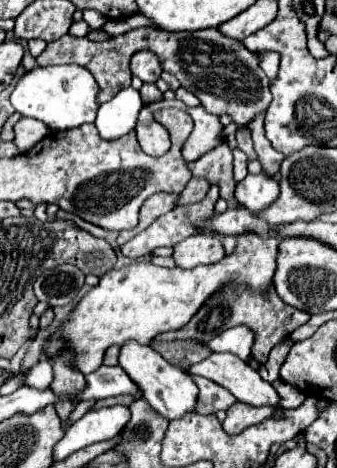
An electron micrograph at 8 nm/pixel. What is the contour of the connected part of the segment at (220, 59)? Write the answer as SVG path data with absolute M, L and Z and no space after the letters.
M136 28L122 36L104 40L104 42L92 42L88 38L76 38L72 34L66 34L54 42L48 42L46 50L36 58L40 66L50 64L78 64L84 66L98 84L98 102L112 100L120 88L130 86L130 58L140 52L150 50L160 58L162 70L174 74L180 84L196 94L206 108L206 112L222 116L230 114L234 118L234 124L238 128L246 126L256 112L262 112L268 108L272 94L270 84L264 80L264 72L260 68L260 56L256 52L250 52L242 42L236 42L232 38L226 38L216 28L208 30L196 30L196 32L164 32L160 28Z

